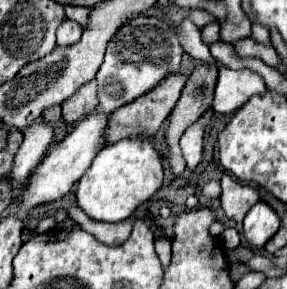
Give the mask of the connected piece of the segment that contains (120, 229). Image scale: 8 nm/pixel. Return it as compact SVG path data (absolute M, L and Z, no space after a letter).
M69 207L69 217L79 223L85 231L89 231L91 235L95 235L99 241L107 243L107 245L119 245L125 243L125 239L131 235L133 228L133 219L125 219L121 223L101 223L101 221L93 221L89 219L79 207Z

